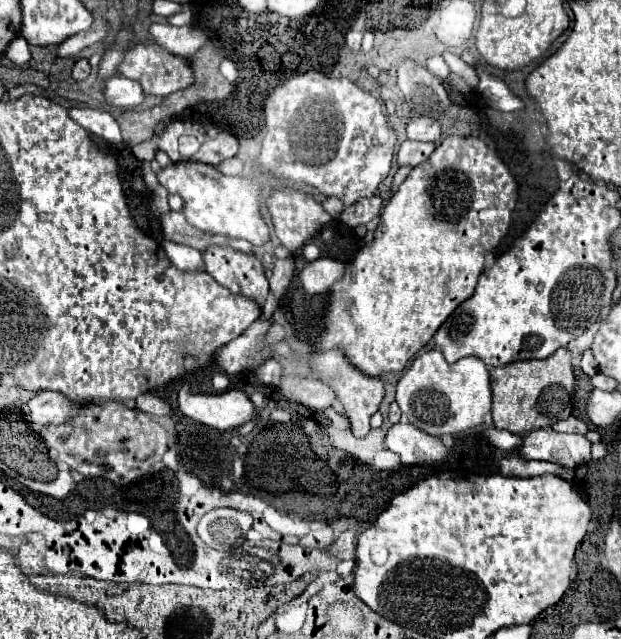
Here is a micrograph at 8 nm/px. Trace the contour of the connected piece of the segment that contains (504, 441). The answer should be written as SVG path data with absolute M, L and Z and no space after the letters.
M494 427L485 430L483 434L493 446L505 451L513 449L514 446L519 447L523 441L521 436L514 435L505 430L498 430Z

